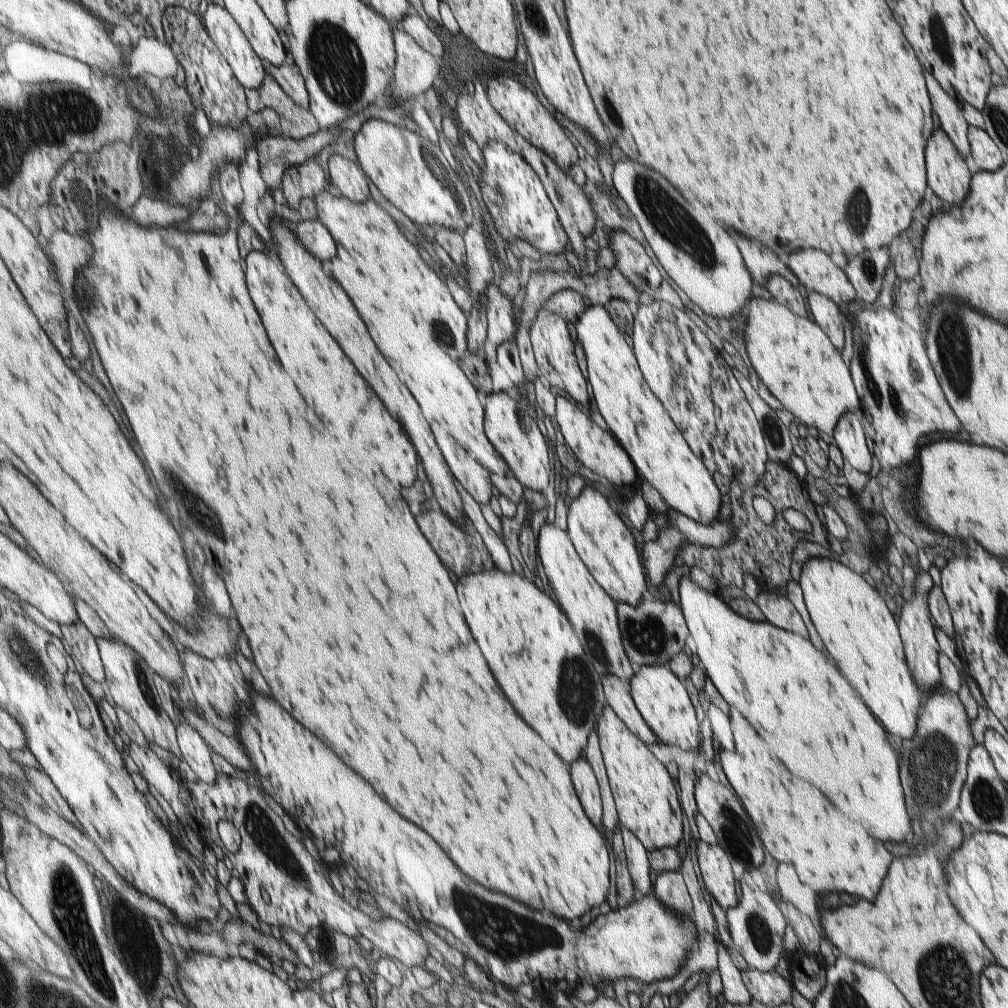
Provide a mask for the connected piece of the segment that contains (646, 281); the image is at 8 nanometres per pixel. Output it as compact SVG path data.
M611 231L608 248L614 256L614 267L623 274L638 294L647 294L651 300L659 299L657 288L661 274L643 246L625 231Z

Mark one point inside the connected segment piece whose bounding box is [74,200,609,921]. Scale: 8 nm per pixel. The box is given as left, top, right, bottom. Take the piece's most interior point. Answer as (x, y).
(374, 599)

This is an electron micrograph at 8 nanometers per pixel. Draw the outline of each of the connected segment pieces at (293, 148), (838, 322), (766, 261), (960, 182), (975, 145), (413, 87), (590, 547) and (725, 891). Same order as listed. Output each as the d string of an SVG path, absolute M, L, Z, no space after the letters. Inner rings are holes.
M337 126L321 128L317 134L302 141L286 136L265 137L258 140L258 169L267 183L269 193L275 196L275 191L282 190L287 169L299 167L316 157L327 144L334 144L339 133L340 129Z
M808 293L807 306L816 325L840 352L843 348L844 315L837 309L837 305L819 293Z
M731 232L731 236L738 246L752 282L757 282L757 284L763 286L769 275L779 275L792 285L796 284L797 280L792 272L786 266L783 266L779 262L779 258L773 252L769 252L765 246L757 244L753 239L747 240L742 235L733 232Z
M939 128L930 136L926 148L928 185L931 193L940 198L945 207L960 205L970 187L972 173L955 145Z
M968 125L966 137L970 153L979 171L996 171L1002 162L1001 152L984 129Z
M393 29L395 78L391 95L408 101L425 94L439 74L437 60L425 52L403 29Z
M585 486L580 495L569 504L566 522L566 533L577 556L605 594L615 602L632 607L639 605L641 594L647 588L644 566L641 566L629 528L609 508L603 496L593 492L593 488Z
M697 840L693 845L693 857L697 873L705 894L709 894L724 911L735 907L738 896L735 896L735 882L731 874L731 865L719 845L709 845Z

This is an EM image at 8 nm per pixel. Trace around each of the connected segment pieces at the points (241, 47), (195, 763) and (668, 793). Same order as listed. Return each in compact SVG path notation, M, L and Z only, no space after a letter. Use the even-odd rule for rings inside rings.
M209 4L203 18L216 47L223 53L241 84L258 89L264 83L267 70L226 6Z
M185 720L176 727L182 750L182 760L194 771L199 780L214 785L218 774L211 758L212 748L205 739Z
M604 706L597 734L619 826L629 829L646 851L675 848L681 840L683 816L667 769L651 754L647 744L629 732L610 706Z

